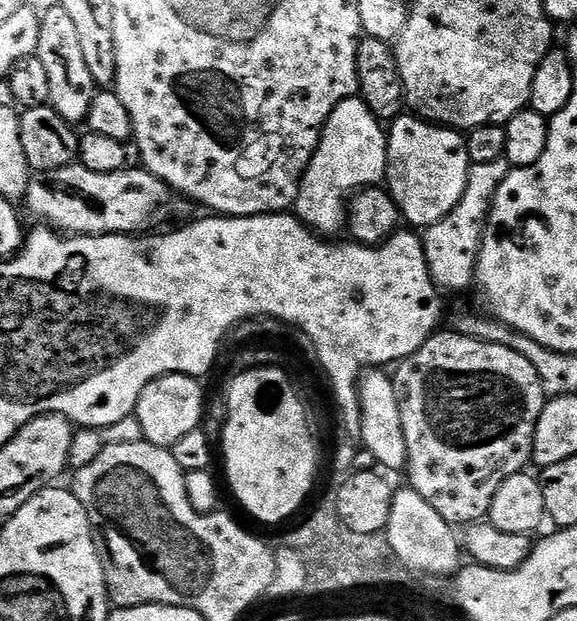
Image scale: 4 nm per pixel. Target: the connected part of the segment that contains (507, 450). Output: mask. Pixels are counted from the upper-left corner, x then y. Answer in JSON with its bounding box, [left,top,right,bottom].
[394,329,546,522]

